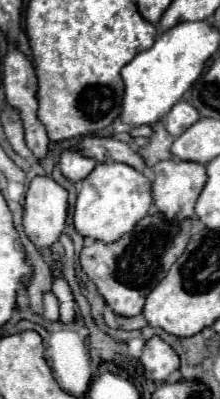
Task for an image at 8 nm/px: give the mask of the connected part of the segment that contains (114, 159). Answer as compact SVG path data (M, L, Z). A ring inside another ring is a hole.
M87 137L87 139L81 139L75 147L79 149L81 155L91 157L97 163L127 163L127 165L135 167L137 171L143 171L145 175L151 177L151 171L145 167L139 153L131 145L117 141L113 137L107 137L107 139Z

